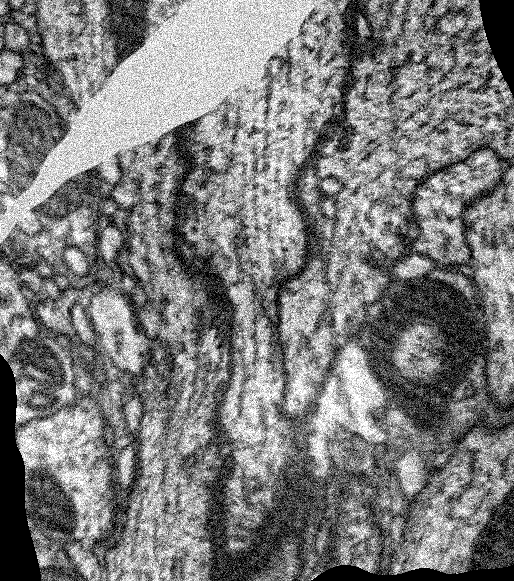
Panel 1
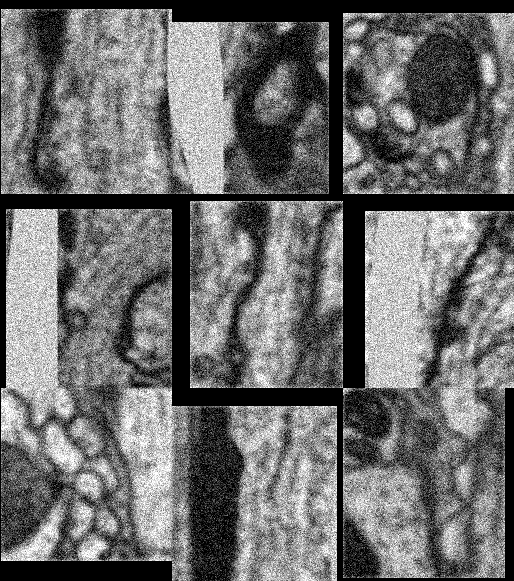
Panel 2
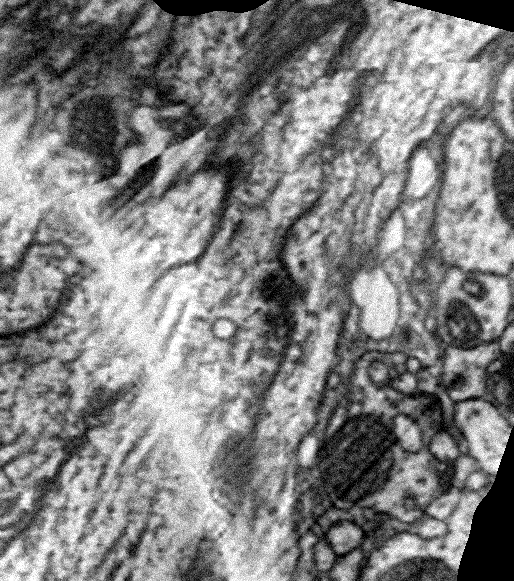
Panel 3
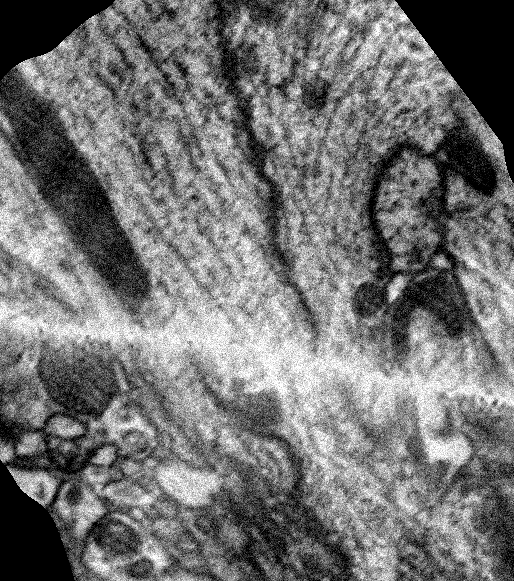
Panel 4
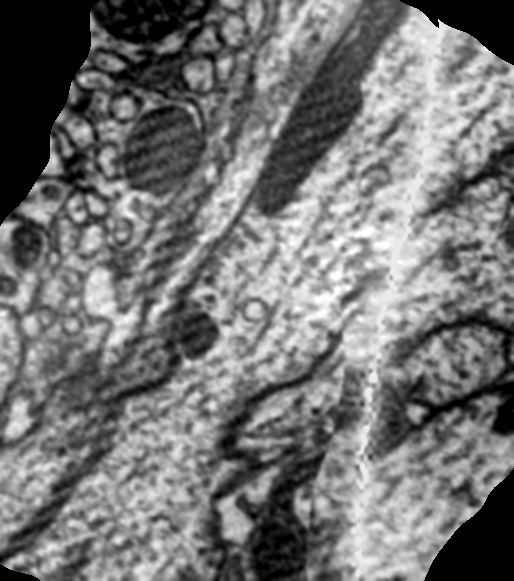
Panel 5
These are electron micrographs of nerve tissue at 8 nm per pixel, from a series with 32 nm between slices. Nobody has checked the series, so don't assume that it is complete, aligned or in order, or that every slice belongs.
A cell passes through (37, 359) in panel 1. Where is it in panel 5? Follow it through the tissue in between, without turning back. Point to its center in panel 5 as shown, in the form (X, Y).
(17, 249)

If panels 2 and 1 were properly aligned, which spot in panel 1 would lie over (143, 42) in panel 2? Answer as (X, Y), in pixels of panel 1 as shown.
(285, 125)

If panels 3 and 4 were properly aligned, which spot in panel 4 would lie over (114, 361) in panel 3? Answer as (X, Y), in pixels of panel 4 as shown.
(298, 238)

